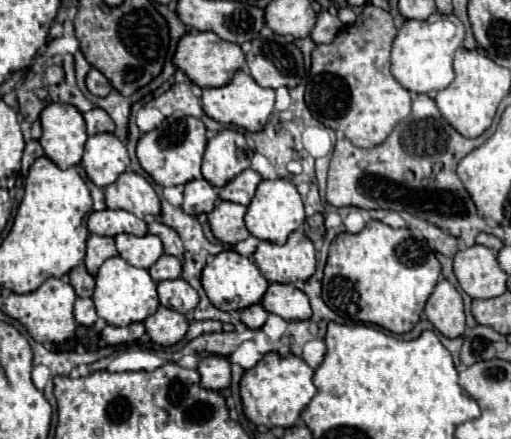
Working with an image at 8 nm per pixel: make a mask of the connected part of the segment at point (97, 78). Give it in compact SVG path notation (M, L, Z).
M92 69L86 77L86 85L88 85L88 91L92 95L100 95L100 97L106 97L110 91L112 91L112 85L110 81L98 71L98 69Z

